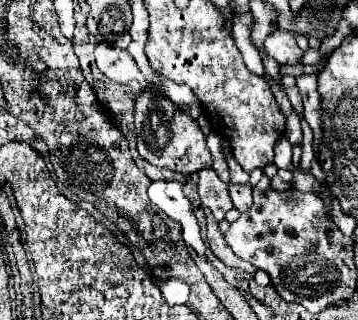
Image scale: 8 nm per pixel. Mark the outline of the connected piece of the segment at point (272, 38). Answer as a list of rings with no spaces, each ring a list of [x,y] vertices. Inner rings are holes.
[[[277,30],[267,36],[265,50],[271,58],[275,58],[279,64],[301,64],[303,50],[295,42],[295,34]]]

